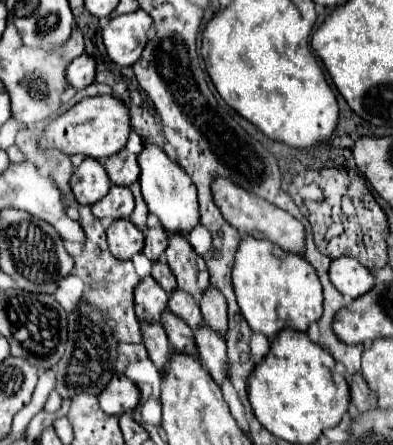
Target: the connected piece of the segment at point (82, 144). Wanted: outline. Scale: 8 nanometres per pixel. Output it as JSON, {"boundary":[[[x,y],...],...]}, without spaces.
{"boundary":[[[91,96],[91,98],[83,98],[71,110],[57,116],[55,120],[51,120],[43,128],[37,146],[41,152],[57,148],[59,152],[63,152],[67,156],[81,154],[85,158],[105,160],[111,154],[117,154],[119,150],[125,148],[129,132],[131,132],[131,118],[129,118],[127,106],[123,106],[123,102],[115,100],[113,96]]]}

